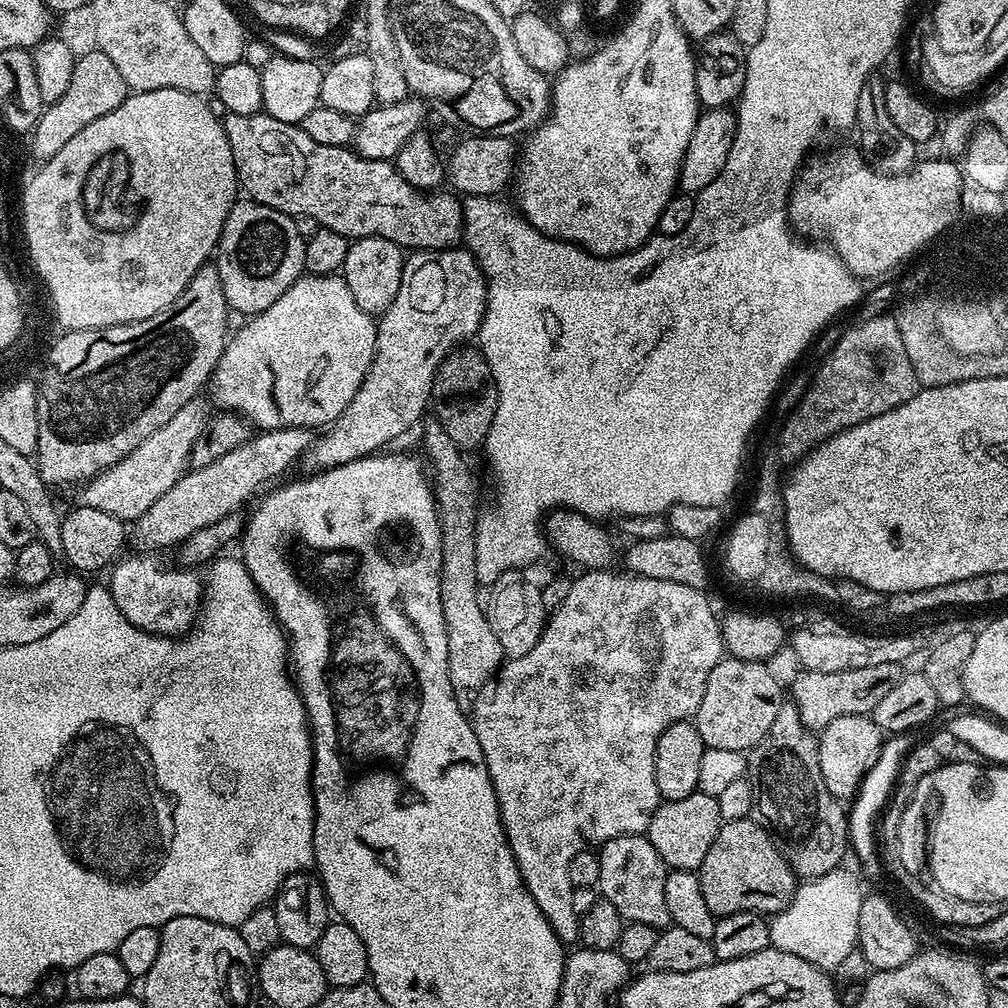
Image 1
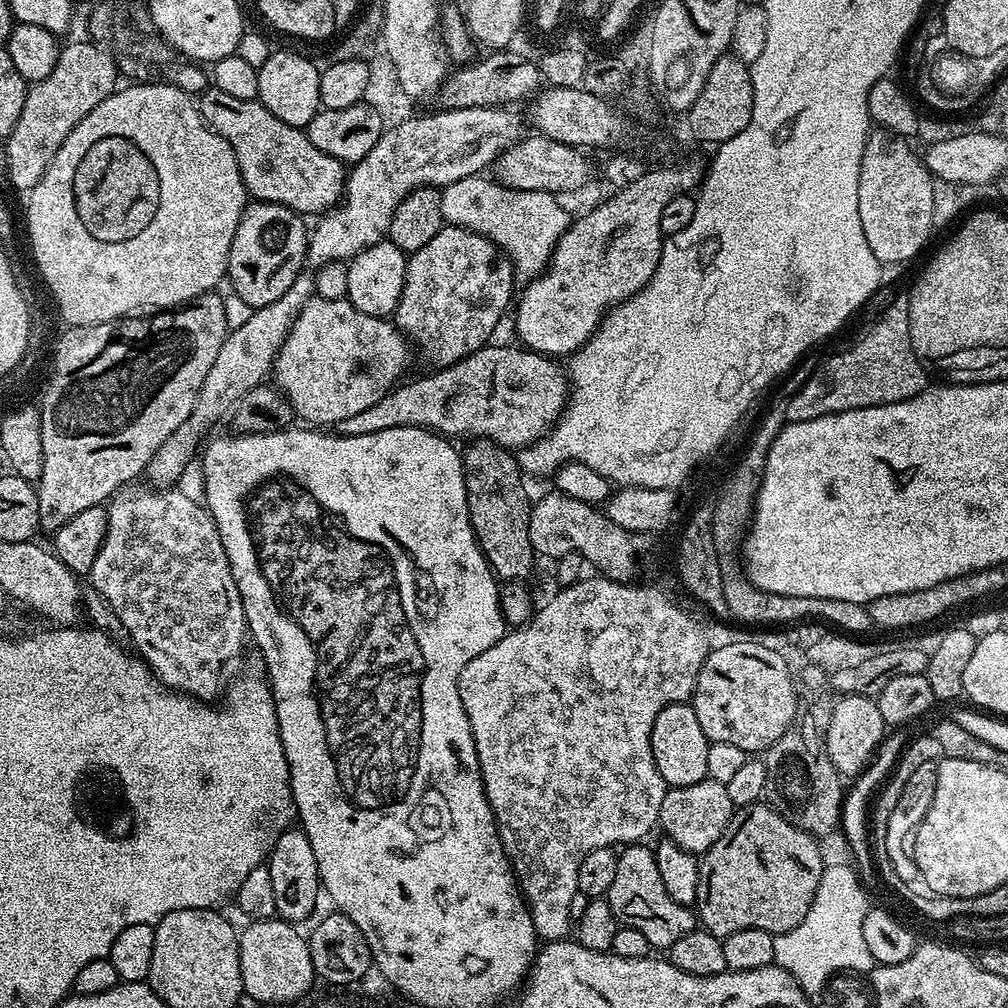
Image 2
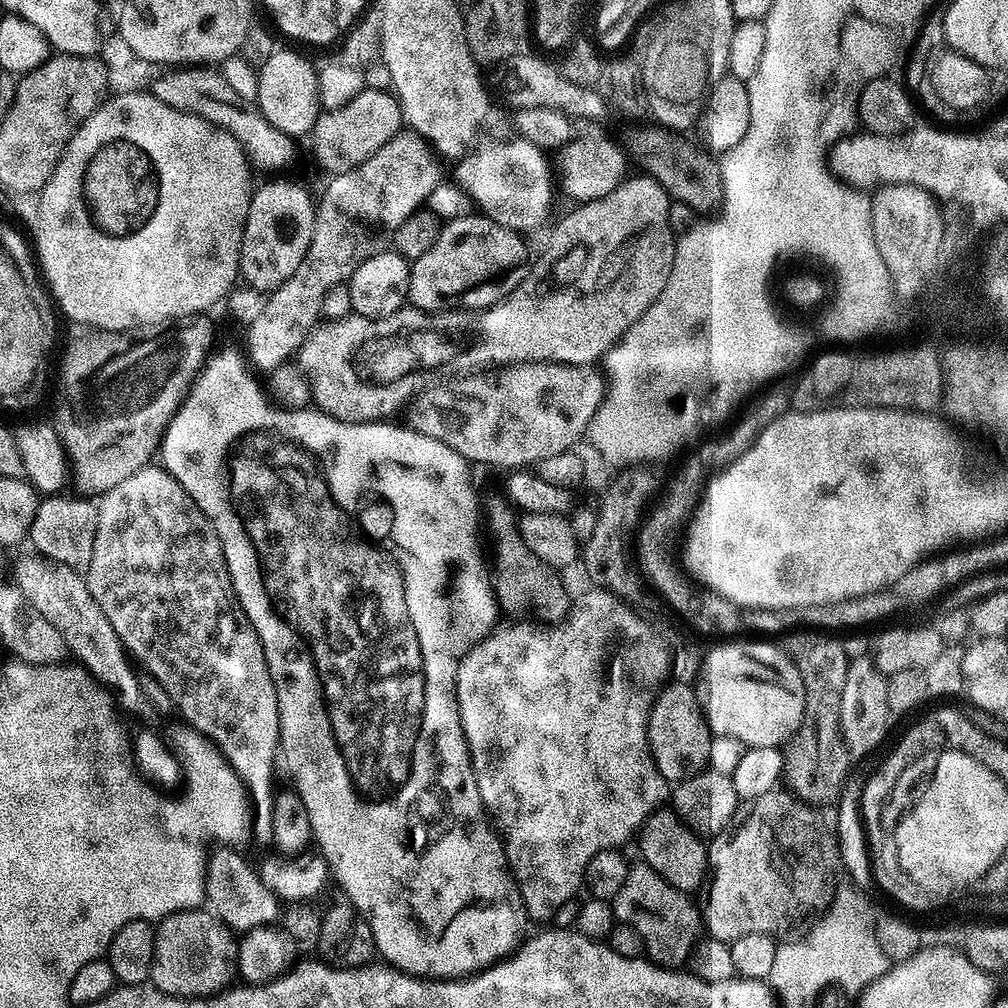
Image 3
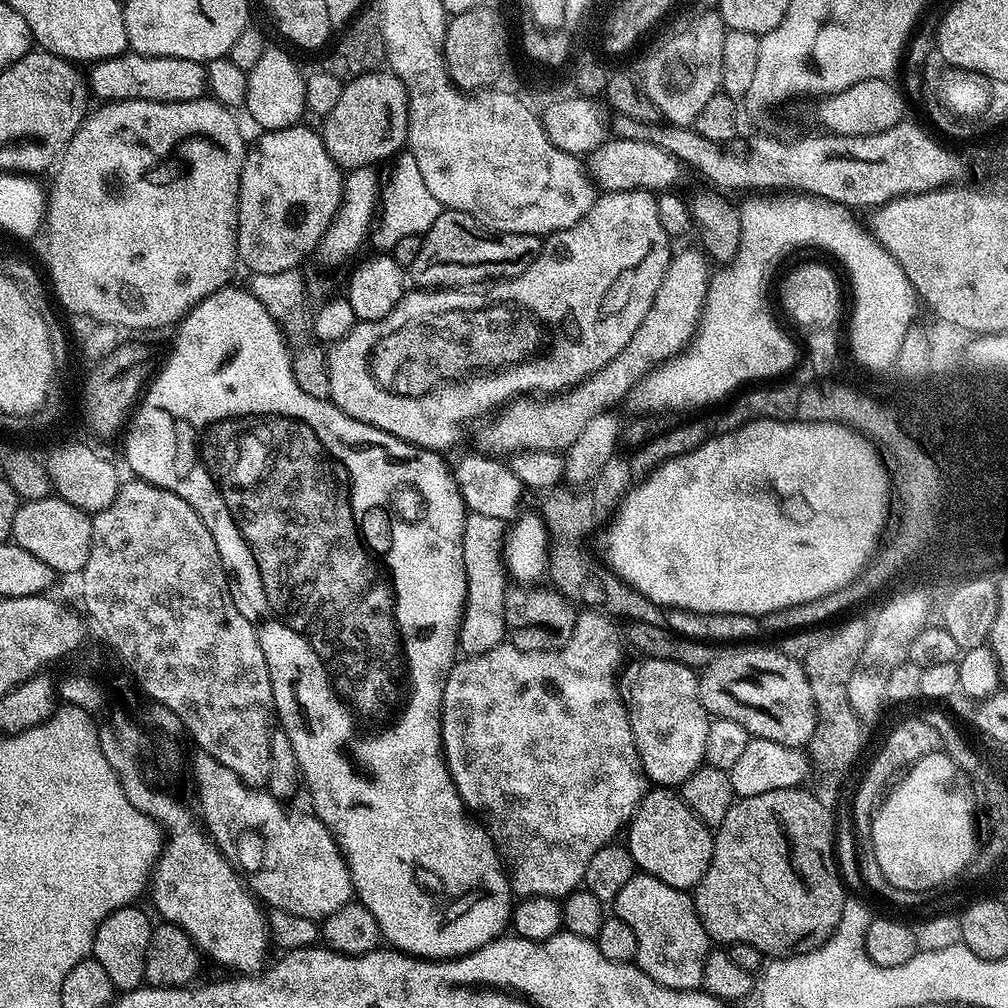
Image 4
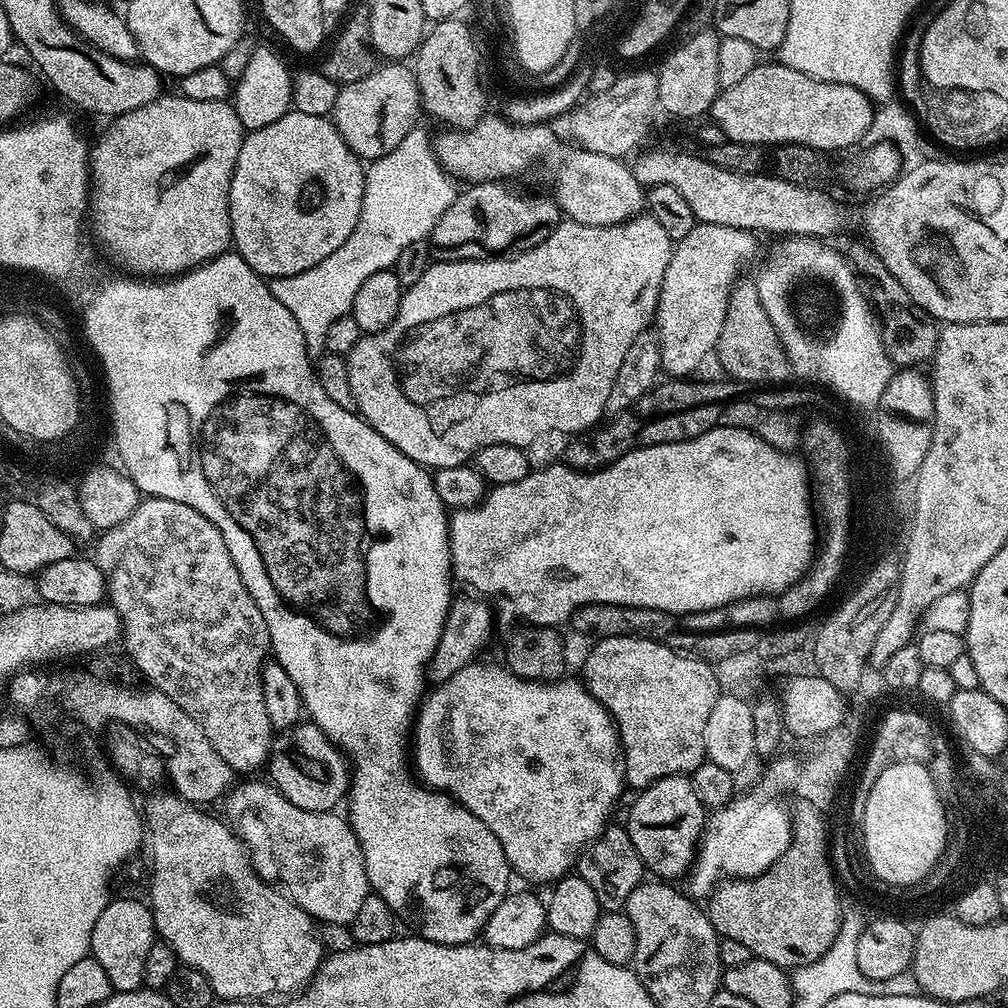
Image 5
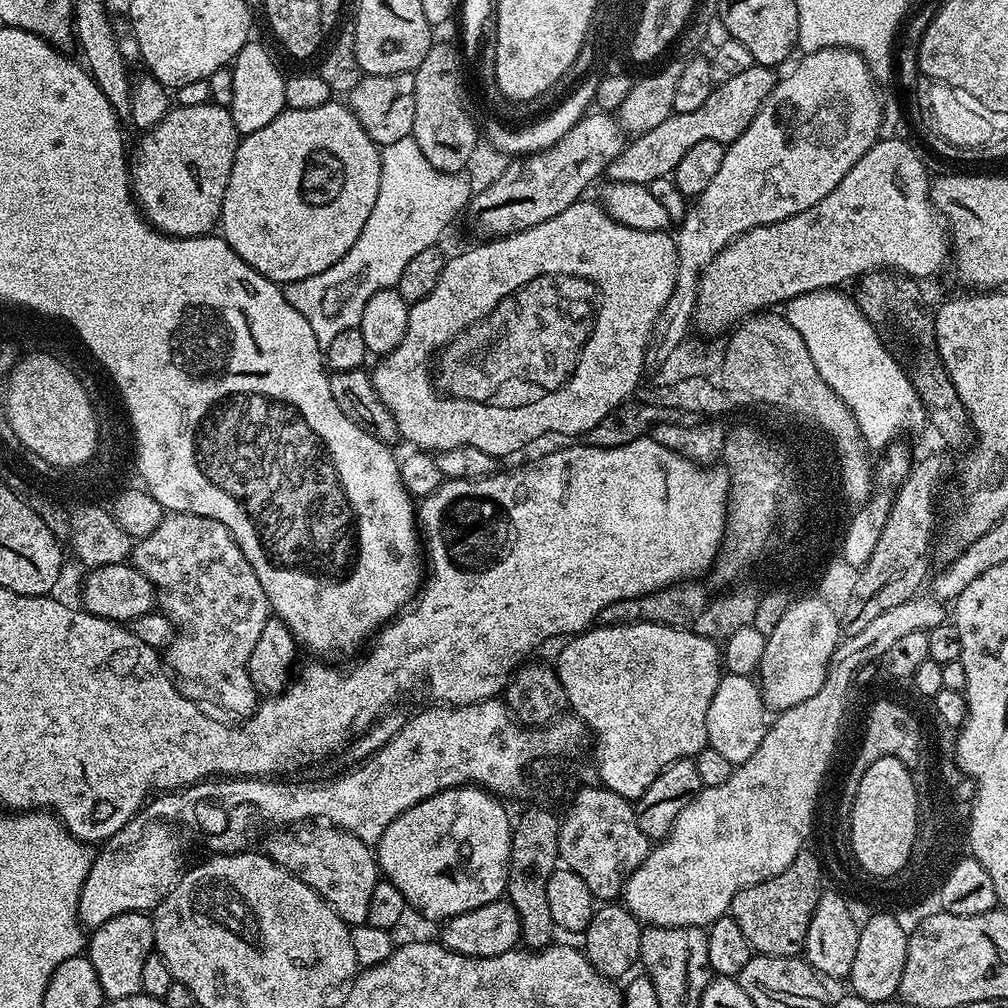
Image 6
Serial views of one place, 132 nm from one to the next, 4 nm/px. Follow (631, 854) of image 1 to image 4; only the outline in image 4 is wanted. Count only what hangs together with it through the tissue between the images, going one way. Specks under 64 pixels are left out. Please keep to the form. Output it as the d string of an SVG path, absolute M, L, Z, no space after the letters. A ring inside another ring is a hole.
M637 874L618 890L614 912L634 930L634 938L638 938L634 963L654 978L654 982L676 992L690 992L703 985L710 937L696 913L695 899L685 889L666 886L666 882L653 876Z

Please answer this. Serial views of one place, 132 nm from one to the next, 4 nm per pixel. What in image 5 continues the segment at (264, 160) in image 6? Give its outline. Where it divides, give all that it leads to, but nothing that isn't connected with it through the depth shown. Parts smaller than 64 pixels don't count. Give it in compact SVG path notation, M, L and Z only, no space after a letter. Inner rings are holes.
M290 110L270 126L251 129L238 150L238 162L230 182L228 213L232 223L234 250L259 276L293 276L318 266L322 258L336 256L338 246L354 234L362 214L364 174L360 157L342 142L342 134L327 116Z

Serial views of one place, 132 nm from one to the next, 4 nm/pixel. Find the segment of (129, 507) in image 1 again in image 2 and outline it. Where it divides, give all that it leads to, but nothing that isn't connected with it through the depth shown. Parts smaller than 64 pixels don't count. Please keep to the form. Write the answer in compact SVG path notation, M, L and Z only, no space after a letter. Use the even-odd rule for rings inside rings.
M308 270L302 271L298 274L298 278L294 278L294 286L290 286L290 290L286 290L286 294L278 298L278 302L270 302L270 306L255 309L244 325L229 331L228 337L222 342L222 350L218 350L218 358L214 358L214 366L210 366L210 374L206 374L206 382L202 382L190 418L182 426L178 426L178 430L170 434L166 442L162 442L162 446L148 463L146 476L147 479L152 479L149 481L153 485L175 485L176 479L187 470L192 455L193 460L197 455L196 435L206 431L215 420L227 412L229 415L246 393L269 379L282 342L288 337L288 331L292 329L292 323L296 321L300 311L308 305L309 300L313 299L315 290L313 273Z

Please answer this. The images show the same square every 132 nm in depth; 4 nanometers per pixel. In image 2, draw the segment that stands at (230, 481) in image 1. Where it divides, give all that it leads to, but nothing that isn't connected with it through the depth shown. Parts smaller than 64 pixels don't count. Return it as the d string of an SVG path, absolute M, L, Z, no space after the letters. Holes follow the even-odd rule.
M489 343L448 368L432 370L429 376L420 376L409 384L397 383L392 391L378 398L374 406L358 414L354 413L350 418L342 418L342 422L334 425L335 435L374 434L378 430L391 428L427 428L445 438L468 436L467 438L493 440L509 450L519 450L535 444L555 426L564 413L570 391L565 369L561 365L559 368L556 365L559 363L553 357L545 356L539 350L529 350L523 346L503 348L496 343Z

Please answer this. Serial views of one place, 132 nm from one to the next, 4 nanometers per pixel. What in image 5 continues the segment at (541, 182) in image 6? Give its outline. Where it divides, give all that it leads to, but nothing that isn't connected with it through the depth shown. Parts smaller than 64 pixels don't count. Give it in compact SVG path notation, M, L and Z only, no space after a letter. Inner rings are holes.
M498 180L465 187L468 189L457 195L450 210L438 218L430 237L431 247L454 260L486 260L547 244L562 224L562 213L555 199L551 195L523 196L508 187L512 186Z

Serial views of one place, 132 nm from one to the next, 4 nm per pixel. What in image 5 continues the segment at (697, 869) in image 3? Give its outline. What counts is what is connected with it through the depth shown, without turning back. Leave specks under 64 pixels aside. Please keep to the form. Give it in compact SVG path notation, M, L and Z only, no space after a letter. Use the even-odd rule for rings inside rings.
M667 776L658 782L654 782L649 788L643 789L640 796L632 804L628 812L626 827L630 834L630 842L634 844L634 850L638 852L638 858L644 863L645 869L652 872L653 877L664 882L675 881L675 876L683 877L691 869L692 861L696 859L698 845L702 839L704 825L706 823L706 809L698 798L691 779L688 776Z

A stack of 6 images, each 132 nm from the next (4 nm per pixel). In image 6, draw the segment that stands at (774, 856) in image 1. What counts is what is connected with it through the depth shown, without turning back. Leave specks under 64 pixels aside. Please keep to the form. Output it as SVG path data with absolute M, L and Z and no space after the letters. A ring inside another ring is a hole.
M805 850L796 855L782 874L743 888L732 900L730 915L738 922L742 934L746 934L746 942L750 942L753 953L762 956L800 956L803 953L807 930L822 895L820 874L821 857Z

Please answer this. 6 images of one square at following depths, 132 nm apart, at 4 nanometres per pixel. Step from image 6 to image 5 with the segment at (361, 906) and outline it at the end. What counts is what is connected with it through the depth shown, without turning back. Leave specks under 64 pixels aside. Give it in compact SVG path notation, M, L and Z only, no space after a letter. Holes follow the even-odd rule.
M237 783L222 800L225 812L223 815L232 831L247 848L254 870L264 879L265 884L279 888L314 920L328 924L351 925L362 902L366 902L370 894L362 846L358 846L358 838L352 825L343 815L336 816L340 814L335 811L298 810L298 806L294 806L294 802L290 802L277 788L273 788L271 783L263 783Z

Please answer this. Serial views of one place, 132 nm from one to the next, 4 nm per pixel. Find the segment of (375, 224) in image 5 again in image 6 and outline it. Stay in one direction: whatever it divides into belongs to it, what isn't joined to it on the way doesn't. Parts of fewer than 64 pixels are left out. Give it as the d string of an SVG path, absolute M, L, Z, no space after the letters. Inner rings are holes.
M412 135L401 138L399 142L390 142L380 148L380 165L382 178L378 182L378 202L374 202L374 210L370 210L370 218L366 218L366 226L362 226L362 234L358 234L358 242L350 246L350 250L330 270L322 270L322 274L314 274L305 280L283 285L284 297L306 322L310 322L310 330L314 330L314 338L318 338L321 349L328 348L330 342L342 334L342 330L359 328L362 322L362 310L366 310L366 302L378 294L383 288L395 288L398 278L402 278L402 270L406 270L410 258L421 250L433 247L436 239L444 232L444 227L463 213L468 201L474 193L471 182L464 174L446 173L435 169L422 154L418 143Z

